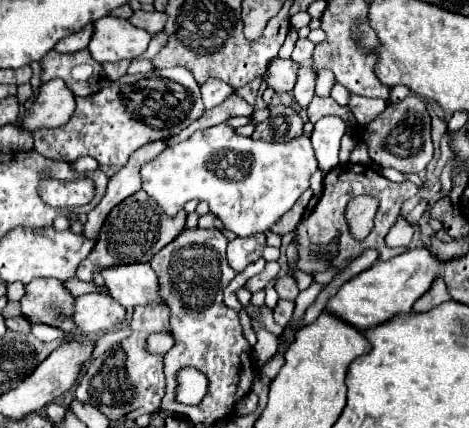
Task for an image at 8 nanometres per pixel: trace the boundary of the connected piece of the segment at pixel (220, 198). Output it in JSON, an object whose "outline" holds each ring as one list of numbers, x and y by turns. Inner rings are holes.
{"outline":[[224,122,194,132,188,140,180,144,168,146,154,160,140,168,140,180,142,190,150,198,154,198,168,216,174,216,178,210,182,210,182,204,192,198,206,200,210,212,216,214,228,230,232,230,236,236,246,238,256,232,268,232,272,224,276,224,294,206,302,192,308,190,308,180,312,172,316,172,316,156,308,136,302,136,292,142,252,140,238,136,234,128,228,122]]}

